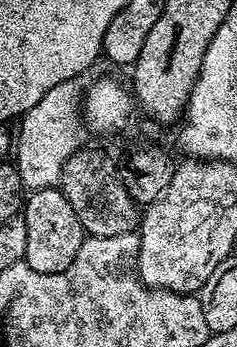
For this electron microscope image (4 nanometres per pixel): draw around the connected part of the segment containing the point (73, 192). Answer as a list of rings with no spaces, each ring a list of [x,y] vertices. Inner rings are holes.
[[[81,146],[71,154],[63,166],[59,185],[62,194],[71,202],[71,210],[89,236],[115,238],[115,234],[137,232],[141,226],[142,209],[131,198],[121,177],[121,168],[105,152]]]

